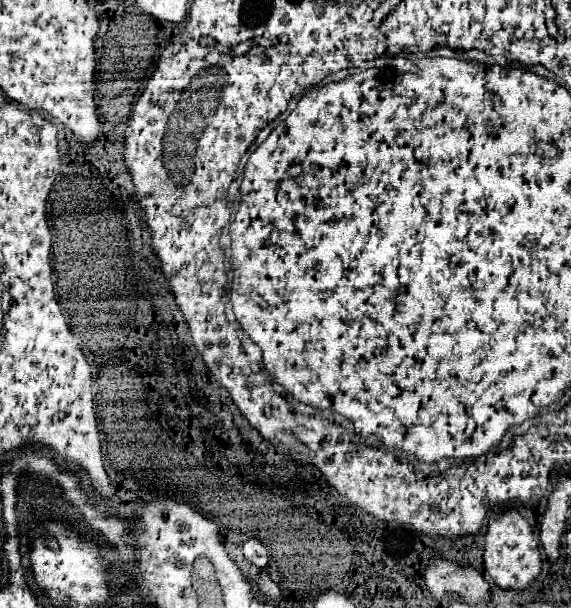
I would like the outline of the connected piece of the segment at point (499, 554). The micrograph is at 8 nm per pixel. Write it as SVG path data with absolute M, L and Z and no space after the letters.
M518 510L494 512L484 534L484 568L500 588L526 588L540 574L540 552L532 526L520 516Z

